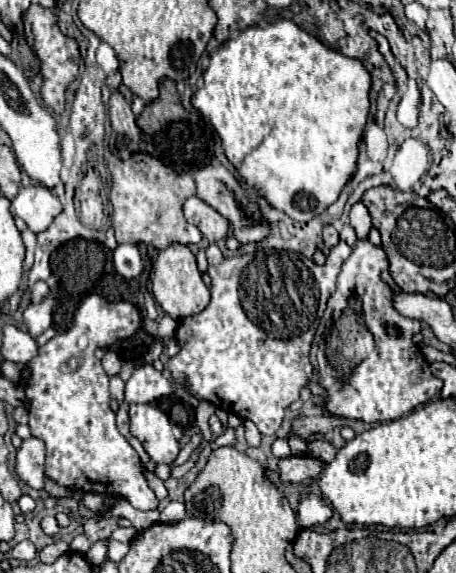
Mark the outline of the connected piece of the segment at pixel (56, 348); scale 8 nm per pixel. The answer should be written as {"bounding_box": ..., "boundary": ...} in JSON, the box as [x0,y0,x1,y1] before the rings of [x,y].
{"bounding_box":[24,294,158,510],"boundary":[[[90,294],[78,306],[72,326],[56,334],[46,346],[40,348],[38,356],[28,362],[30,378],[24,384],[30,412],[32,436],[44,440],[46,444],[46,474],[60,486],[78,488],[86,492],[98,492],[104,496],[122,496],[138,510],[158,508],[158,498],[148,488],[146,478],[140,468],[140,458],[128,440],[118,432],[114,424],[114,412],[110,408],[108,376],[104,374],[100,360],[94,356],[96,348],[112,346],[116,340],[132,336],[140,326],[140,312],[130,302],[106,302],[104,298]]]}

